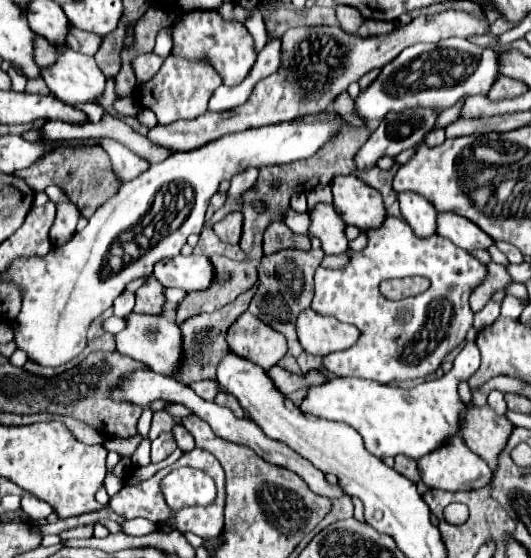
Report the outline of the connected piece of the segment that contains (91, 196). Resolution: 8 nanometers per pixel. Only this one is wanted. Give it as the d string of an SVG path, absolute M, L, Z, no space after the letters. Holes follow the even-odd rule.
M59 148L59 150L43 156L35 164L31 164L29 168L17 172L17 176L25 178L29 188L33 188L33 184L41 184L41 178L51 178L53 184L59 186L81 208L81 214L85 218L89 218L97 206L101 206L105 200L109 200L117 192L117 188L121 184L111 174L109 164L111 164L109 156L101 148L91 148L91 150L61 150ZM97 158L103 160L103 166L93 166L93 164L97 164Z

